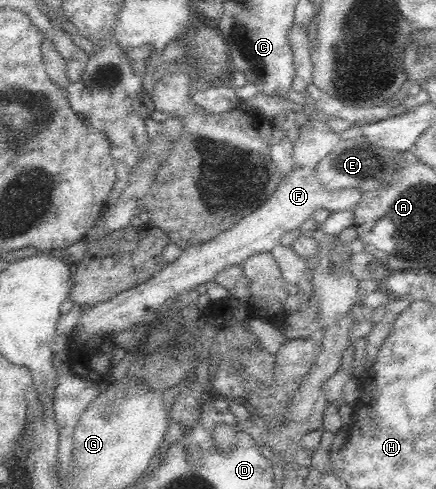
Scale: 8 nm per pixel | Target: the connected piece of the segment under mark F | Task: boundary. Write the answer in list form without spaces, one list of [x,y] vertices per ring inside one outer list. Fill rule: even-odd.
[[[312,119],[300,127],[294,141],[294,165],[292,171],[282,178],[278,189],[264,203],[237,221],[228,231],[219,233],[206,243],[198,243],[184,249],[183,253],[155,277],[132,289],[128,289],[108,301],[102,301],[92,307],[85,307],[80,314],[76,327],[69,337],[82,338],[89,341],[92,337],[108,336],[130,329],[134,323],[142,321],[146,315],[156,317],[166,311],[170,302],[176,297],[197,288],[200,284],[208,284],[224,269],[234,265],[242,267],[244,260],[256,253],[271,252],[282,233],[298,229],[305,219],[312,217],[316,209],[328,209],[330,212],[354,210],[360,201],[362,191],[356,188],[326,189],[317,178],[317,163],[330,153],[339,143],[340,136],[331,130],[321,119]]]

